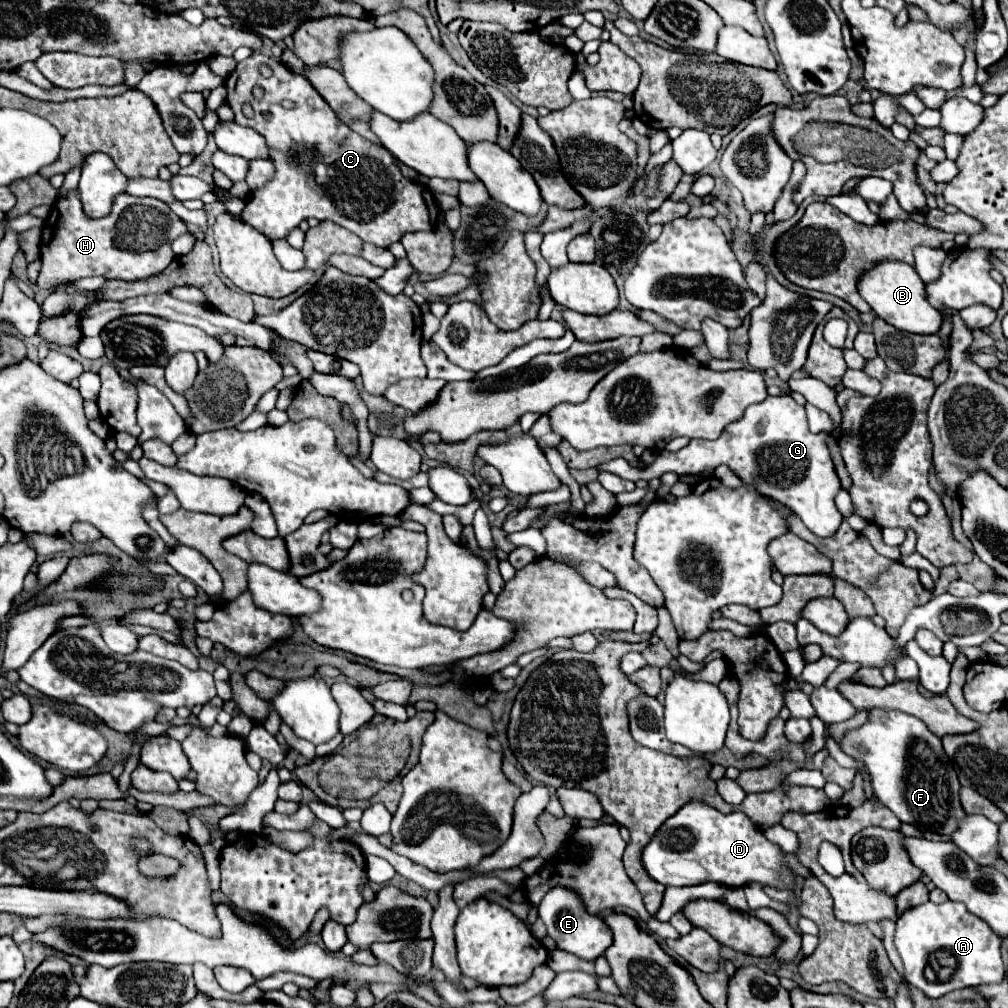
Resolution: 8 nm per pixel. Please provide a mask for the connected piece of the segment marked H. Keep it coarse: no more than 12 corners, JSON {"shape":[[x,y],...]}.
{"shape":[[78,190],[42,226],[38,286],[144,280],[186,224],[118,194],[88,218]]}

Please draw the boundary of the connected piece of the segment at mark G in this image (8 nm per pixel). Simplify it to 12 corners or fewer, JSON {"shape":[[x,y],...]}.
{"shape":[[790,396],[642,470],[726,464],[828,538],[844,516],[826,438]]}

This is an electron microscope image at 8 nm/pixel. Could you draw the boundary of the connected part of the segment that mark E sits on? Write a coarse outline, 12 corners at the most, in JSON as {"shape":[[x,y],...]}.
{"shape":[[552,888],[538,914],[562,952],[596,960],[612,944],[568,888]]}

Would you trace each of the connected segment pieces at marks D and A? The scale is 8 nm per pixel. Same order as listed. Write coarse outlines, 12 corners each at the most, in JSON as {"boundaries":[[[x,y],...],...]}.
{"boundaries":[[[692,800],[642,850],[664,886],[790,888],[742,812]],[[960,902],[896,922],[904,978],[928,998],[1000,982],[1000,936]]]}

